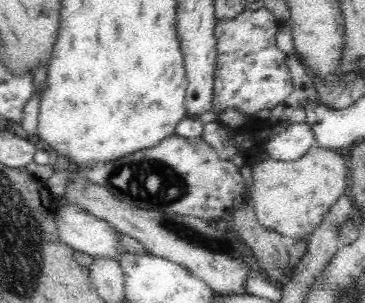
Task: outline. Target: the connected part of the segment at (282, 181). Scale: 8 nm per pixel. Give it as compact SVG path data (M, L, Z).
M314 146L292 162L268 159L254 168L254 192L251 203L258 223L263 228L293 242L307 242L320 228L326 214L348 192L348 170L340 153Z

